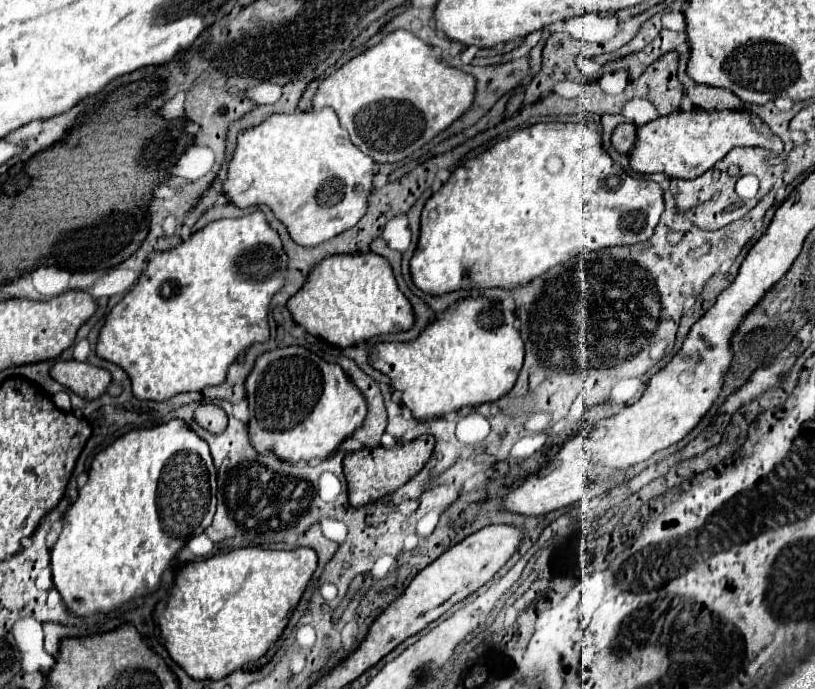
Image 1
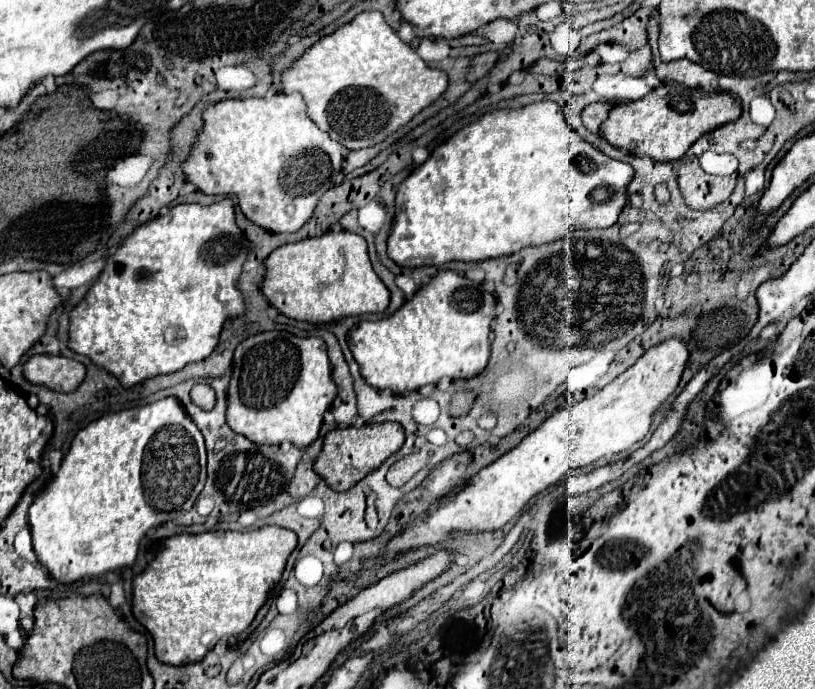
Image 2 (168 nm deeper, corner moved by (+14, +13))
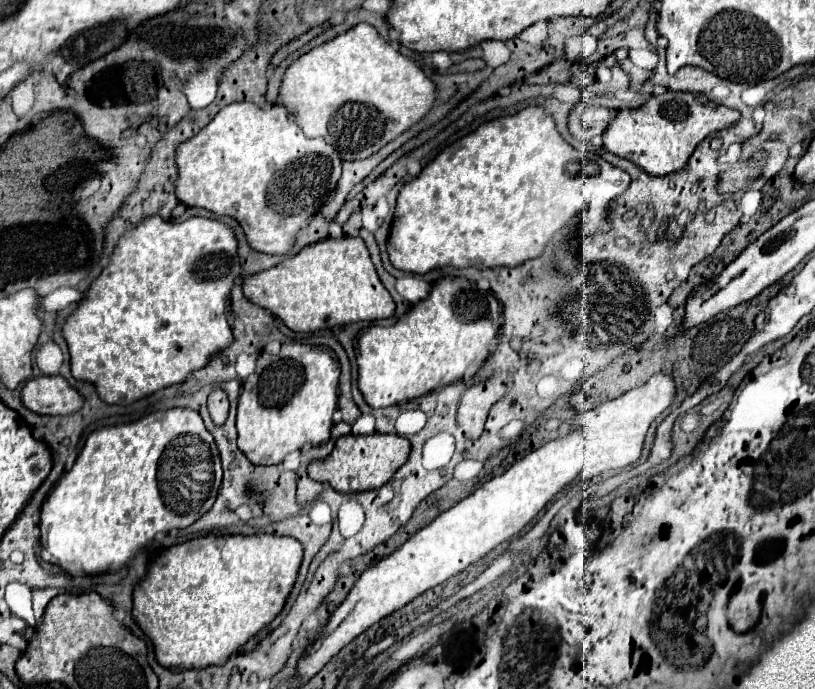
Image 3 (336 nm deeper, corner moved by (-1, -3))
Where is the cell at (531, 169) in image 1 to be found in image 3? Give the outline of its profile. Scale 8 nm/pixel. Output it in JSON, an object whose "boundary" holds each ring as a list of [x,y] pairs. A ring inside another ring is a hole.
{"boundary":[[[528,106],[512,116],[484,122],[436,154],[412,182],[400,188],[388,236],[388,256],[394,268],[412,274],[426,274],[442,266],[516,266],[540,256],[554,234],[570,226],[576,216],[582,218],[588,234],[604,232],[608,228],[608,204],[628,184],[630,176],[624,170],[608,164],[594,152],[580,152],[566,144],[544,106]]]}

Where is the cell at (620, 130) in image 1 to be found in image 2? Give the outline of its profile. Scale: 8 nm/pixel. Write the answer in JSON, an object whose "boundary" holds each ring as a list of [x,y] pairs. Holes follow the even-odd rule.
{"boundary":[[[597,102],[597,104],[589,104],[585,110],[583,110],[583,124],[587,126],[589,132],[593,134],[599,134],[599,128],[601,124],[605,122],[605,118],[609,116],[613,104],[609,102]]]}

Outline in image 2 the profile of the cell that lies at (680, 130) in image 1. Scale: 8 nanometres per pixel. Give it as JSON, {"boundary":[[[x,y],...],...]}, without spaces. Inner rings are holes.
{"boundary":[[[665,82],[651,90],[643,100],[615,106],[601,126],[601,136],[611,146],[633,152],[637,156],[649,156],[657,162],[675,162],[683,158],[701,136],[723,124],[739,120],[741,112],[743,104],[735,94],[699,94],[677,82]]]}

